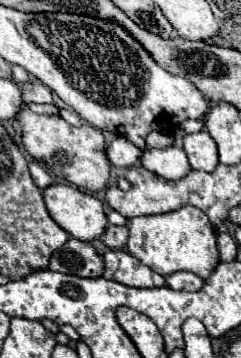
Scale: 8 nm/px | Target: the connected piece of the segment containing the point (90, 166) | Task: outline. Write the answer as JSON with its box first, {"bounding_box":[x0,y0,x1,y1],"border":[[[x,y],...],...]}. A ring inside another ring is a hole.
{"bounding_box":[18,105,110,191],"border":[[[26,105],[18,113],[18,121],[22,123],[22,143],[26,151],[36,161],[44,161],[56,177],[62,177],[70,185],[86,191],[102,191],[106,187],[110,177],[110,161],[106,157],[106,143],[100,129],[92,125],[74,127],[60,115],[38,115]]]}

